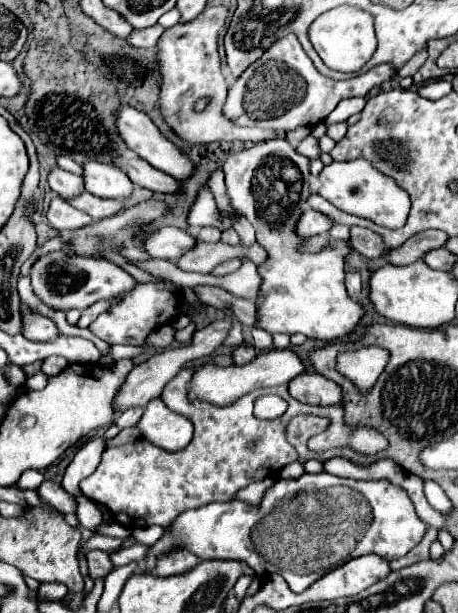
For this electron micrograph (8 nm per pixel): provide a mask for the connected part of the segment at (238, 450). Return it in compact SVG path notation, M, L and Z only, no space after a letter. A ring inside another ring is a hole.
M183 367L179 375L167 383L161 395L171 411L181 413L195 425L195 437L185 449L165 451L147 439L137 439L119 447L107 447L97 471L81 481L83 495L113 511L113 519L127 529L150 525L166 527L171 519L175 519L175 515L179 515L179 511L187 507L197 507L211 501L233 501L239 489L253 481L275 475L287 463L297 461L297 451L285 439L285 427L289 419L299 413L330 418L327 429L309 439L308 448L311 451L325 452L333 448L351 447L359 455L375 455L389 445L387 439L373 427L345 425L341 405L315 407L299 403L289 395L287 385L256 389L223 409L201 401L193 403L189 399L189 383L195 371L197 367ZM267 393L281 395L289 403L287 413L273 421L261 421L253 415L253 401Z

